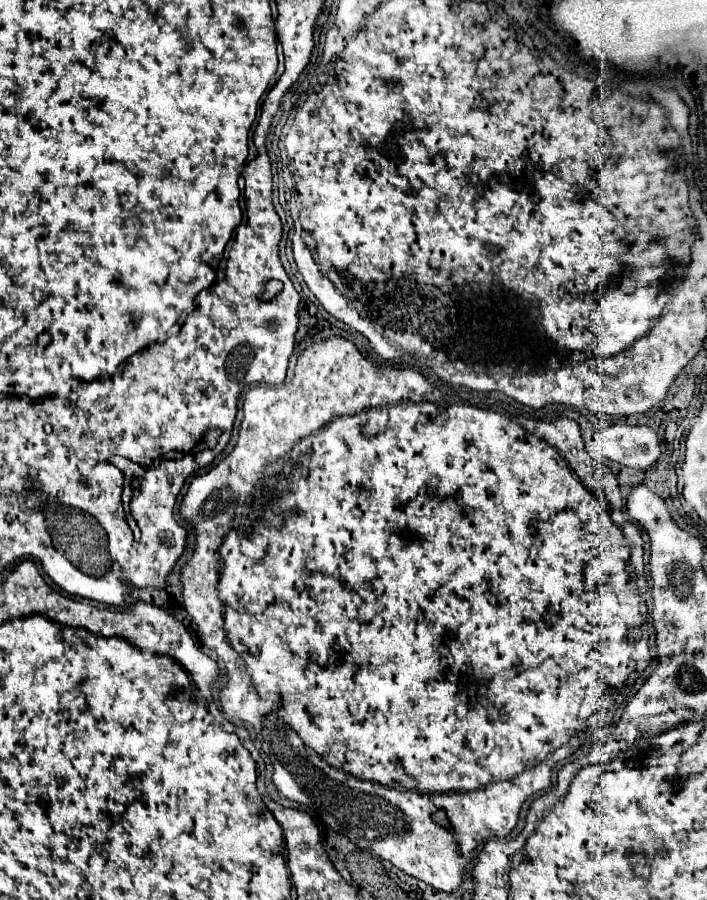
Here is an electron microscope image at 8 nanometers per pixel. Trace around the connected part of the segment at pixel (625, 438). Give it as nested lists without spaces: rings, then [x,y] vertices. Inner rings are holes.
[[[612,424],[600,434],[604,456],[622,466],[644,470],[660,456],[658,436],[650,426]]]

